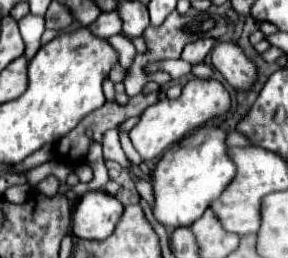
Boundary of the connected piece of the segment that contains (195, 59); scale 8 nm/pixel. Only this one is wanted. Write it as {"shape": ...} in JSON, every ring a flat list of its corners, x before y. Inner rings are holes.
{"shape":[[212,38,192,42,192,44,188,44,184,48,184,52,182,52,180,58,186,60,186,62,190,62,190,64,200,64,206,58,206,54,212,50,212,46,214,46,214,40]]}

